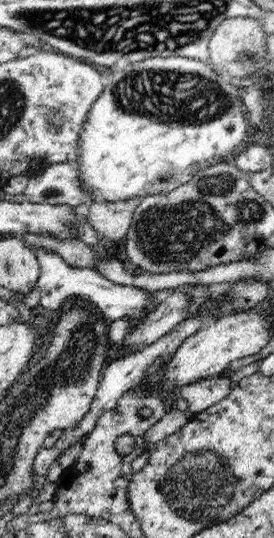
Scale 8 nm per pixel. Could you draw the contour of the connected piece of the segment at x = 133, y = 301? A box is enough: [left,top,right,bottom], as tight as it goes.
[33,248,170,323]

